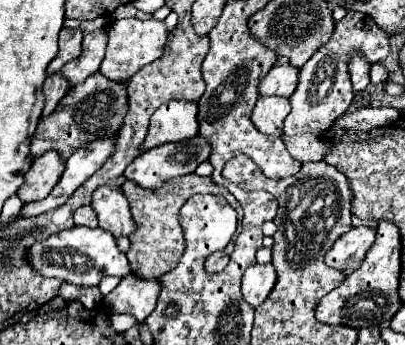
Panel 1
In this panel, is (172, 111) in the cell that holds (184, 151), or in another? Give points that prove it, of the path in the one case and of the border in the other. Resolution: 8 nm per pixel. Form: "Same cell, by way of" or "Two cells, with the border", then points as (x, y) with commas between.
Two cells, with the border (140, 153), (147, 153), (147, 150), (155, 149), (157, 146), (164, 146), (175, 142), (179, 143), (196, 137)

